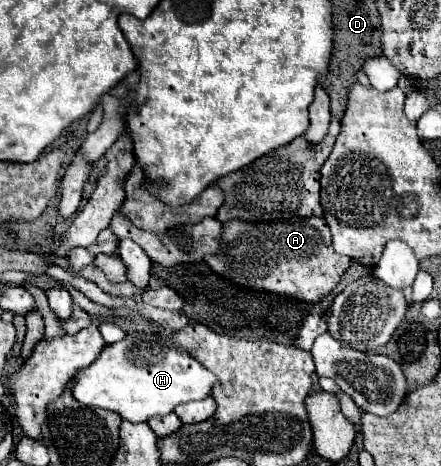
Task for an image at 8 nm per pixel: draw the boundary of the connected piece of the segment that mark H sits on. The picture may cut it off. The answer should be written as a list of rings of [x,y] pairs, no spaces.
[[[128,332],[120,342],[106,344],[102,348],[102,354],[90,366],[86,366],[74,374],[72,396],[84,406],[98,406],[98,408],[116,412],[124,420],[130,420],[130,422],[146,422],[148,418],[170,414],[182,402],[202,400],[202,398],[210,396],[214,382],[218,382],[214,378],[214,374],[210,370],[206,370],[186,350],[176,348],[172,340],[158,338],[158,336],[144,338],[144,334],[140,334],[140,332]]]

